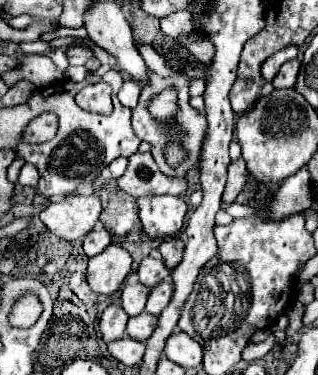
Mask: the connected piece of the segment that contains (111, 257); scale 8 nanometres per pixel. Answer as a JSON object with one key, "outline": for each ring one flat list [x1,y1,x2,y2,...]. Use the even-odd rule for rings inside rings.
{"outline":[[108,245,100,255,92,257,88,261,88,285,94,293,100,295,114,295,126,275,130,273,132,257,130,253,120,245]]}

